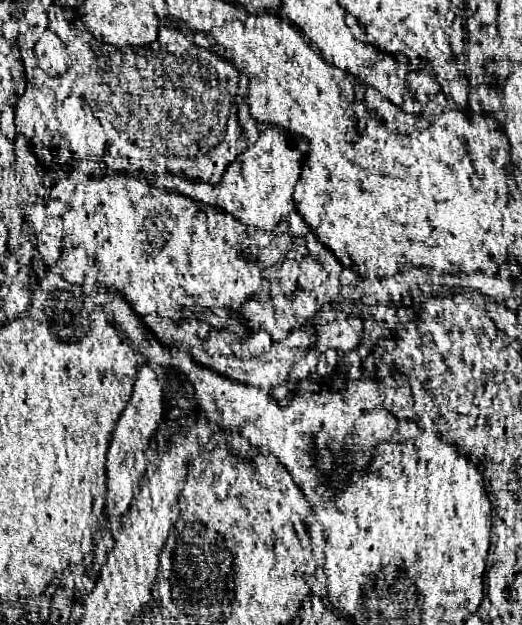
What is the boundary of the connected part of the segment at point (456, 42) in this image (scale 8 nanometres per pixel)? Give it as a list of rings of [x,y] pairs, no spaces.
[[[456,16],[450,26],[450,48],[454,58],[458,58],[464,52],[464,30],[462,30],[462,18]]]

